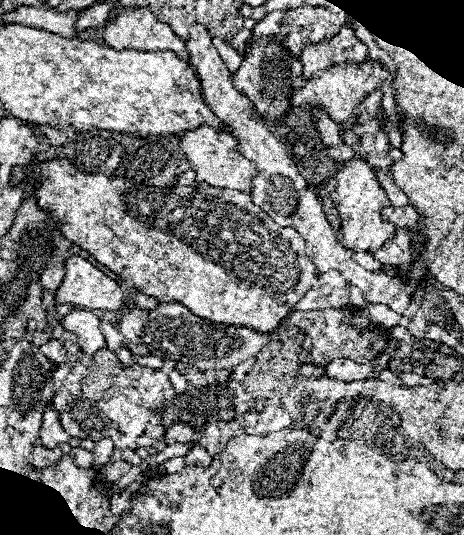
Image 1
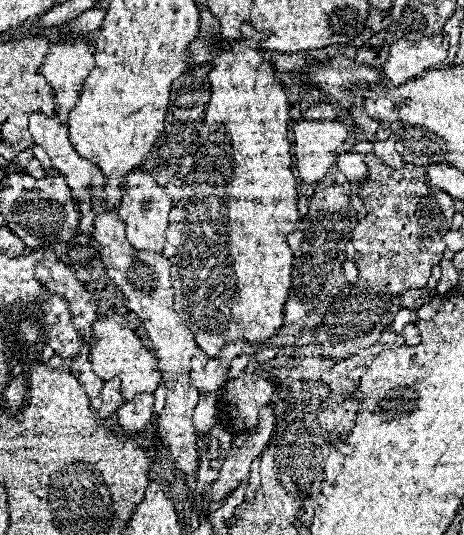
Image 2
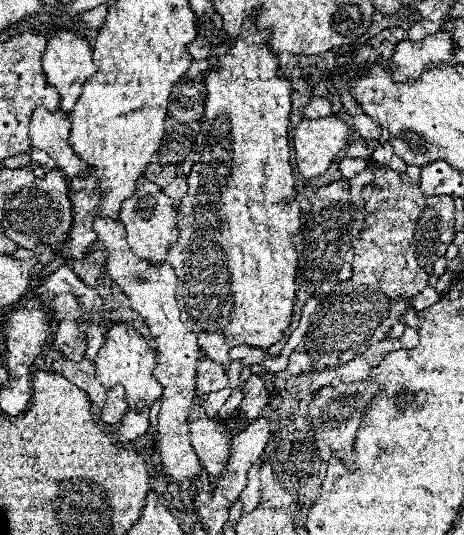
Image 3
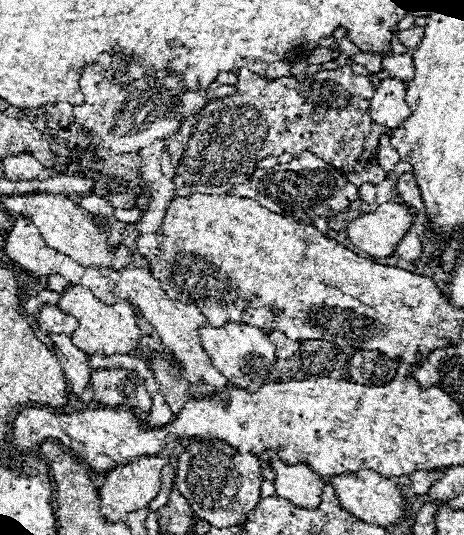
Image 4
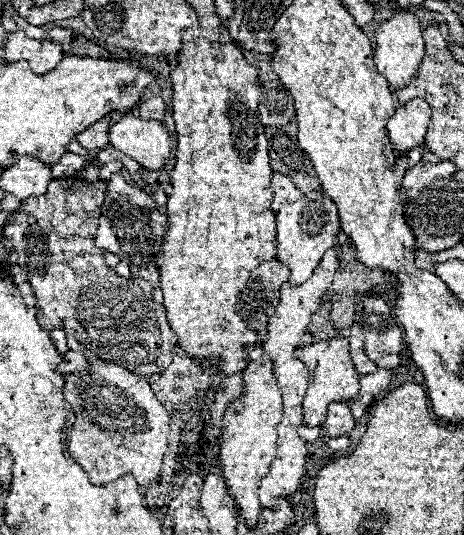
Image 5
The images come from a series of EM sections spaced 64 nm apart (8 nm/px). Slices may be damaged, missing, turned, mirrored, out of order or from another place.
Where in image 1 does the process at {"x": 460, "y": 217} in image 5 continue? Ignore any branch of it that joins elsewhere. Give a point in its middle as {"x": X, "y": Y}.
{"x": 269, "y": 76}

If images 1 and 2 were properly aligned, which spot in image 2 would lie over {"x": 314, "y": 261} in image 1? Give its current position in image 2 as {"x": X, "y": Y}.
{"x": 187, "y": 337}

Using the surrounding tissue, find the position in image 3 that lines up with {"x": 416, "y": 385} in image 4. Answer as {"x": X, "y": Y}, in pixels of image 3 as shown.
{"x": 187, "y": 54}

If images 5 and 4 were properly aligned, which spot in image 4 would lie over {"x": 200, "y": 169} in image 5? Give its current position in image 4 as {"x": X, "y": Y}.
{"x": 336, "y": 273}

